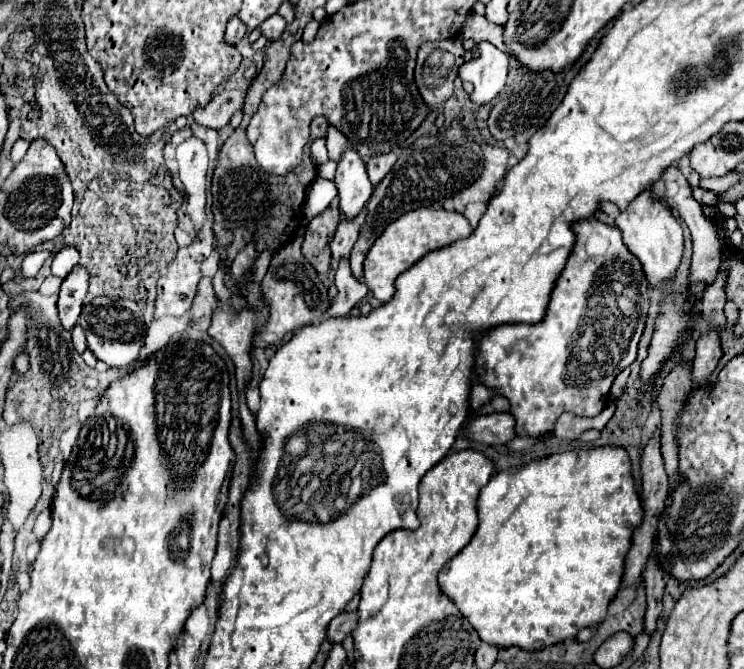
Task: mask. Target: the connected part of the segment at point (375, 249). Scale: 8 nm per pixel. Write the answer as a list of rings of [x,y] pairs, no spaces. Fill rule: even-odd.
[[[416,208],[392,224],[382,232],[382,236],[374,242],[370,252],[364,260],[364,284],[370,288],[374,298],[380,302],[388,302],[394,296],[394,280],[398,274],[414,266],[422,256],[428,252],[440,250],[444,246],[450,246],[456,240],[468,238],[472,234],[470,222],[458,214],[458,212],[446,212],[446,210],[434,210],[434,208]]]

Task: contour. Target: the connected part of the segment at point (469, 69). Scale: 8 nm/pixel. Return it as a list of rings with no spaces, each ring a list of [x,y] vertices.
[[[480,42],[478,50],[480,56],[460,68],[460,78],[474,84],[474,92],[470,94],[472,104],[484,106],[490,104],[504,88],[510,56],[490,42]]]

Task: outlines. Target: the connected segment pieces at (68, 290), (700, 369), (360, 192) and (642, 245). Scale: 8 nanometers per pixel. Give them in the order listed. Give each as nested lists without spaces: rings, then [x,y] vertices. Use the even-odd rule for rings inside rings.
[[[76,266],[70,276],[62,282],[60,288],[60,300],[58,300],[58,308],[72,308],[72,328],[82,312],[82,302],[86,298],[88,292],[88,272],[84,272],[84,268]],[[66,298],[74,298],[74,300],[66,300]]]
[[[714,326],[706,334],[702,334],[696,342],[696,358],[692,378],[700,384],[706,384],[706,378],[716,368],[718,360],[722,358],[722,344],[720,344],[720,328]]]
[[[346,150],[338,162],[334,184],[338,188],[338,208],[344,220],[352,220],[366,206],[372,184],[366,174],[366,164],[356,156],[356,152]]]
[[[642,190],[626,206],[626,210],[620,210],[612,202],[600,202],[600,212],[604,212],[608,216],[608,220],[614,222],[622,230],[624,244],[640,260],[644,274],[652,286],[674,276],[674,272],[682,260],[684,240],[682,240],[682,226],[676,220],[676,216],[672,214],[672,208],[668,206],[668,202],[654,198],[654,194],[650,190]]]

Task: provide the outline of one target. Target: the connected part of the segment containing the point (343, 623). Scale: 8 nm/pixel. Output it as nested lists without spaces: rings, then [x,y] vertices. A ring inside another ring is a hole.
[[[342,612],[336,616],[328,626],[328,640],[332,644],[340,644],[346,634],[350,634],[352,626],[356,626],[356,614],[354,612]]]

